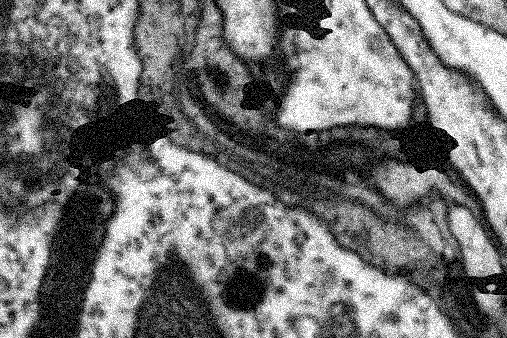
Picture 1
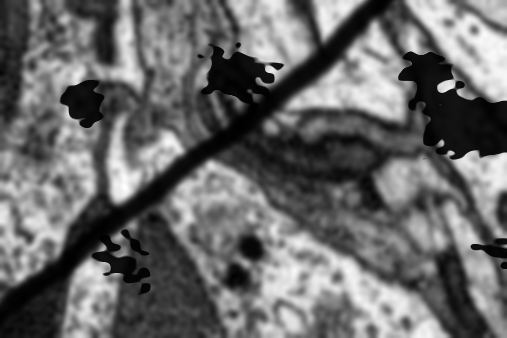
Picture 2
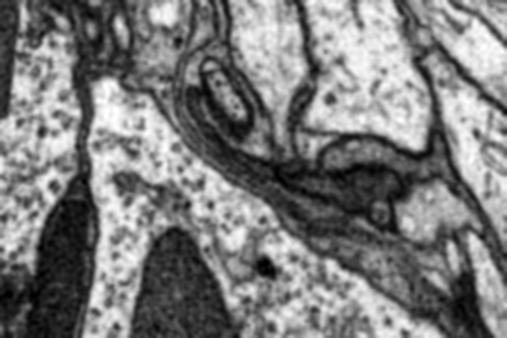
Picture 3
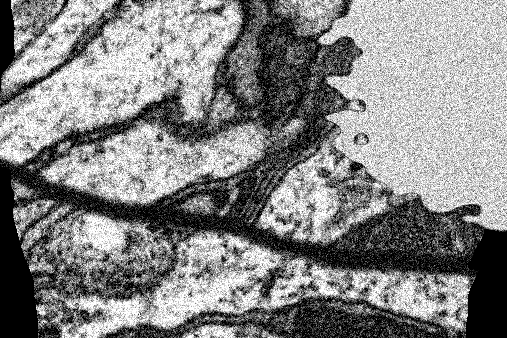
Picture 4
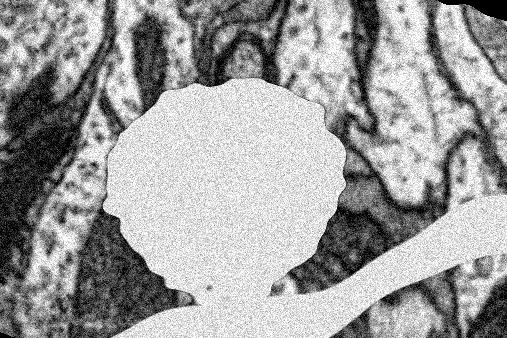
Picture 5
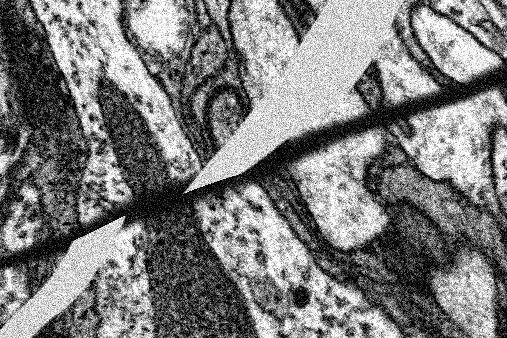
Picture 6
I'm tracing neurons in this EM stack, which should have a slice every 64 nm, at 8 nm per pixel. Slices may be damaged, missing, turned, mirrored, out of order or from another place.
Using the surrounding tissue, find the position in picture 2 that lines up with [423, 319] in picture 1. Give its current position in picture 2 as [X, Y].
[416, 311]

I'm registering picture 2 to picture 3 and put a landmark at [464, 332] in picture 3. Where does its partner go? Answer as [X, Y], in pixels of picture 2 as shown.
[458, 325]

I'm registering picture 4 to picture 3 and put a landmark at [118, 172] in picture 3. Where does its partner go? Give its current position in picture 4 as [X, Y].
[264, 278]

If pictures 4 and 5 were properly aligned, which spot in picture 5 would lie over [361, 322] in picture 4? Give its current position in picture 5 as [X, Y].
[44, 174]

